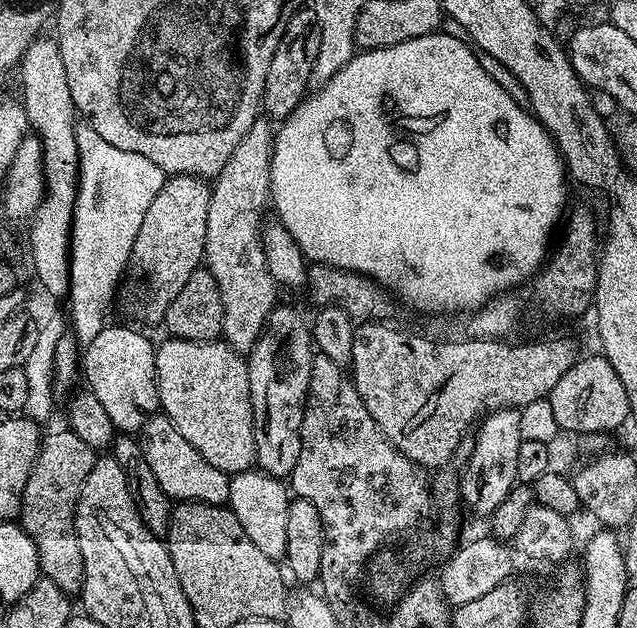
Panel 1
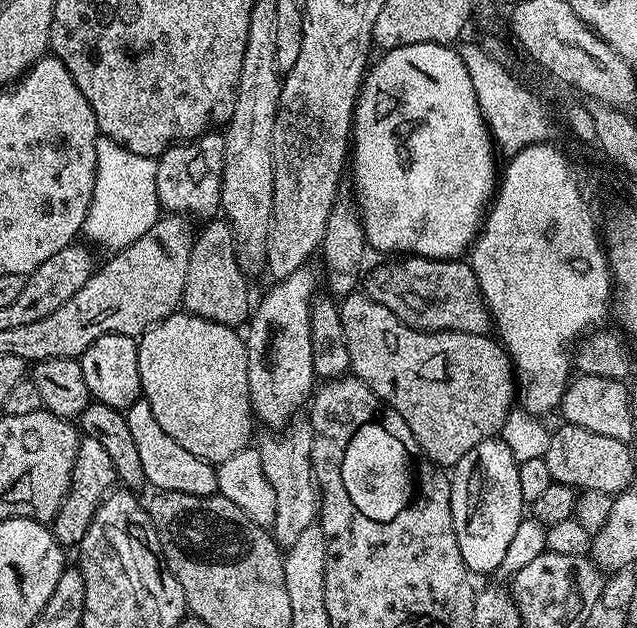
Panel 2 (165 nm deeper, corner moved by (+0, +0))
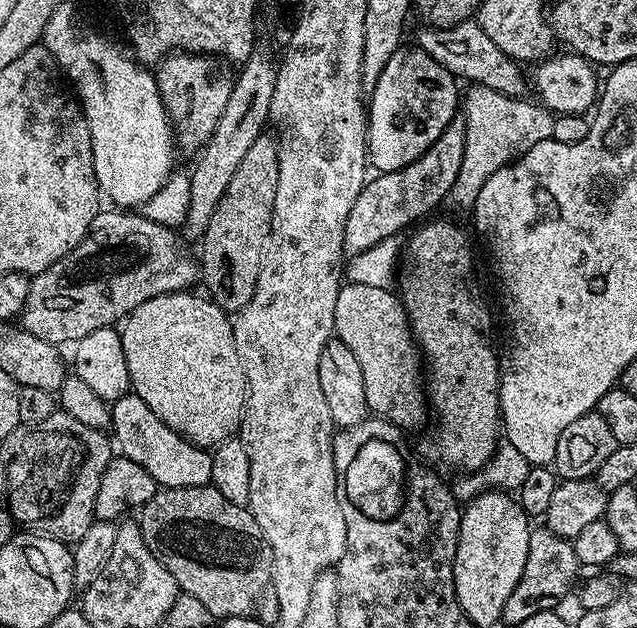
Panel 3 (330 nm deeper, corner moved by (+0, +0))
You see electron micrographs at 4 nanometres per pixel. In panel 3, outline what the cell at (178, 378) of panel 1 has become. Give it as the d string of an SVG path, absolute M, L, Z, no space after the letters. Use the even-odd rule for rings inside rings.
M195 291L167 292L142 302L128 313L119 329L126 366L130 370L131 391L135 392L170 430L184 436L205 450L215 449L223 440L239 433L244 418L246 385L242 362L234 346L233 321L229 313L218 307L207 295L195 296Z

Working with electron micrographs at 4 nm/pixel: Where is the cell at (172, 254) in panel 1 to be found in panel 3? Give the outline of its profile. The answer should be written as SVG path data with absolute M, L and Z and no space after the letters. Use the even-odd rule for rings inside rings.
M177 50L169 52L155 65L154 75L168 119L172 121L175 147L179 151L181 148L184 152L199 153L214 134L226 109L234 79L233 69L219 56Z

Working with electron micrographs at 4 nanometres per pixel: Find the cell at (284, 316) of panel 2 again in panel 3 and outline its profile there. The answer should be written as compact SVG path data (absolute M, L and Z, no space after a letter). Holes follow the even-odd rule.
M457 114L442 130L440 137L414 162L393 172L373 175L373 180L371 177L365 183L364 189L354 201L350 218L346 218L345 253L349 257L357 256L362 254L362 250L368 250L378 242L403 233L402 230L407 224L415 225L423 221L432 214L427 212L434 211L447 196L449 199L456 187L458 170L462 170L462 150L465 146L464 118L463 115Z

